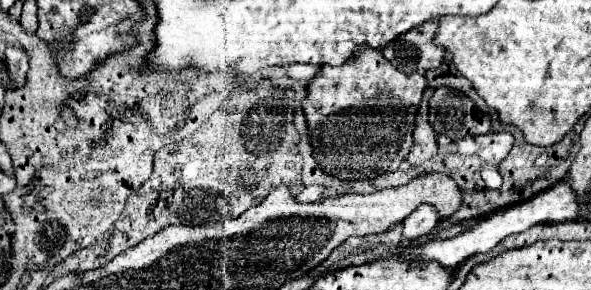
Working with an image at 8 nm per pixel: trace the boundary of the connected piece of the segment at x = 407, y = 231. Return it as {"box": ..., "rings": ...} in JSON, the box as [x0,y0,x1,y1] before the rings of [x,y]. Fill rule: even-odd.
{"box":[402,208,438,238],"rings":[[[418,208],[418,212],[412,212],[402,222],[402,236],[404,238],[418,238],[424,234],[430,234],[438,224],[438,212],[434,208]]]}

